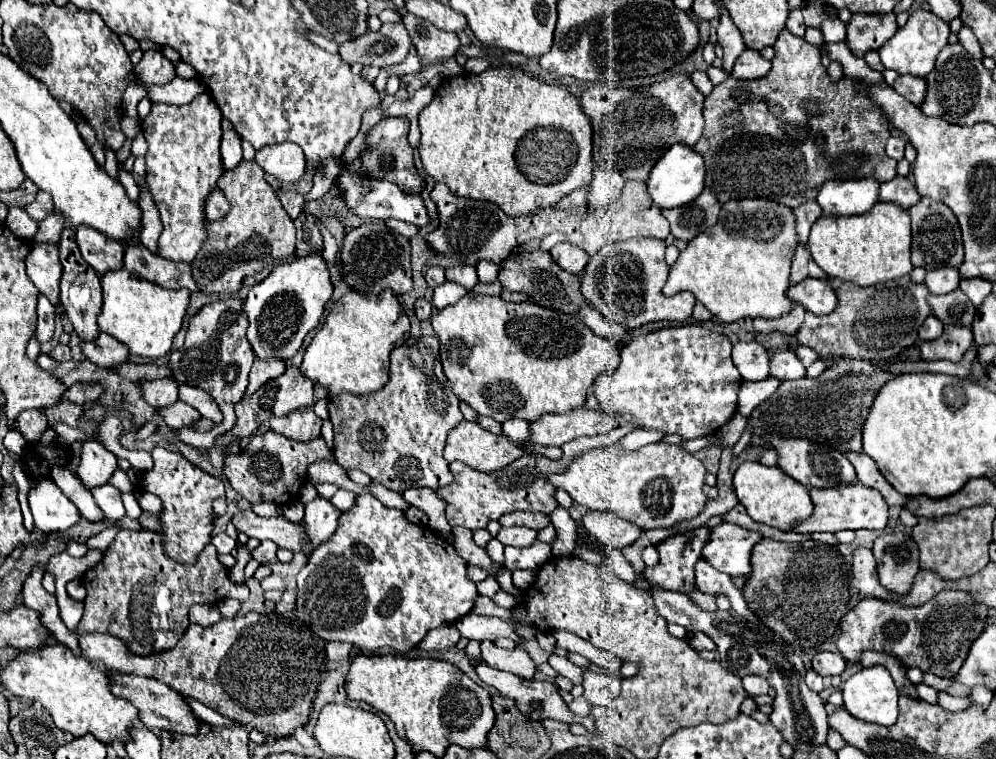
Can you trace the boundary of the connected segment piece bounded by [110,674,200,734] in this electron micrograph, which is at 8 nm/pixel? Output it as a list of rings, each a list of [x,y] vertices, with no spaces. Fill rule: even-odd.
[[[110,674],[112,680],[112,692],[118,698],[126,698],[132,702],[138,712],[140,720],[150,728],[150,730],[168,730],[168,732],[178,732],[178,734],[196,734],[200,720],[188,706],[188,702],[170,686],[162,684],[160,680],[154,678],[144,678],[136,674]]]

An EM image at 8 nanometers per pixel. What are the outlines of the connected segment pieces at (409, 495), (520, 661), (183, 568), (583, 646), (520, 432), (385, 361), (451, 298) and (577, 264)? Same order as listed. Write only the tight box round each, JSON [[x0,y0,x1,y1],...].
[[404,488,452,538],[480,640,536,680],[76,528,248,656],[552,630,608,668],[502,418,530,442],[300,290,408,394],[432,282,466,310],[550,242,590,274]]

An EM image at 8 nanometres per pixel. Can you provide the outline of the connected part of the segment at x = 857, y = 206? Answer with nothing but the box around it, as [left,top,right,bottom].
[816,178,880,216]

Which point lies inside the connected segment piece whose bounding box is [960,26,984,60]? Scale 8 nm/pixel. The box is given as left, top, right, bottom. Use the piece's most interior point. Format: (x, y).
(967, 39)

